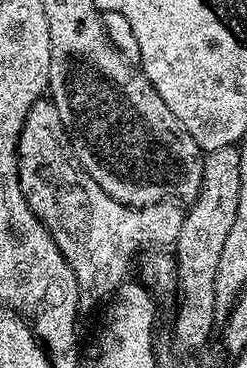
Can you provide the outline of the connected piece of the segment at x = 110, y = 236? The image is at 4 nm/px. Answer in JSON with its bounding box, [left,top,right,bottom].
[19,99,184,293]

